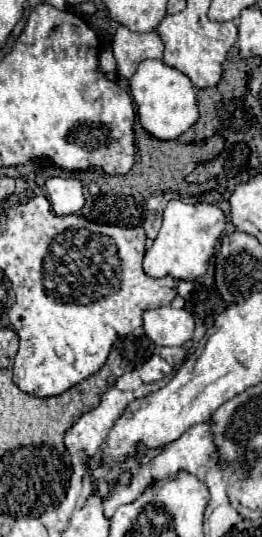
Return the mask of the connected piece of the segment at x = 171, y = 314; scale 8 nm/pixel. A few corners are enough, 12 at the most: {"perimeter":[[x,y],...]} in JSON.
{"perimeter":[[159,307],[143,315],[145,335],[159,347],[193,337],[185,309]]}

